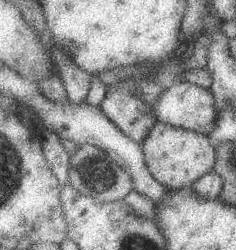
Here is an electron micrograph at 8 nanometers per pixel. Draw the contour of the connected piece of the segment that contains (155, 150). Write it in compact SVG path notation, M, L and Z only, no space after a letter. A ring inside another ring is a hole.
M159 122L146 139L147 161L154 176L172 190L192 190L194 183L203 176L214 172L218 162L217 147L212 144L209 134L192 132Z

